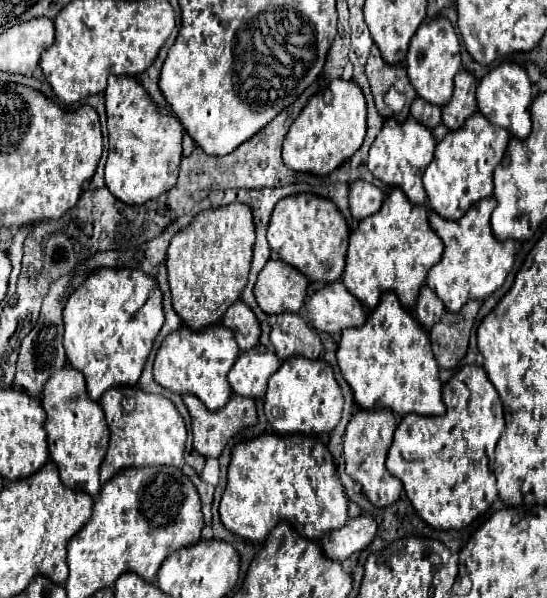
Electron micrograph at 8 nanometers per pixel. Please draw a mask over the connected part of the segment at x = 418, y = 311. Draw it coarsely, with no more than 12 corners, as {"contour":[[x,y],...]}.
{"contour":[[423,285],[415,317],[425,331],[441,319],[445,307]]}

